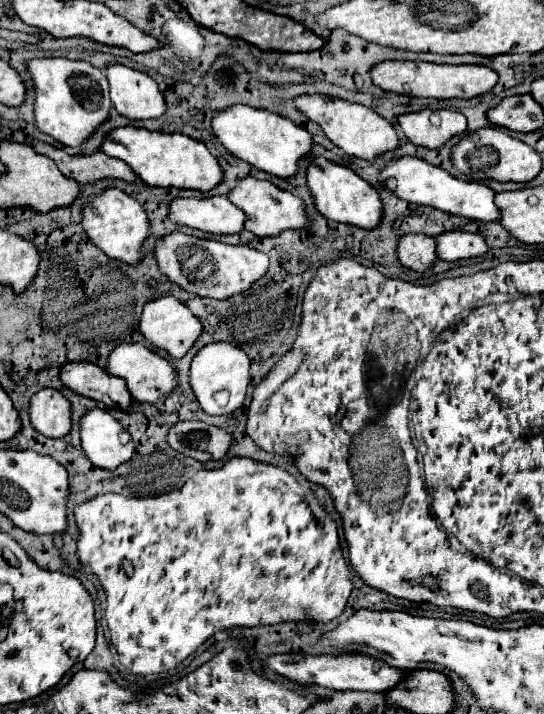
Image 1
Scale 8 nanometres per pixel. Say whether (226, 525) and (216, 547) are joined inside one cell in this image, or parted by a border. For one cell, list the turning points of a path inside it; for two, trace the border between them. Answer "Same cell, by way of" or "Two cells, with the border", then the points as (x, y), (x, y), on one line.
Same cell, by way of (214, 534)

